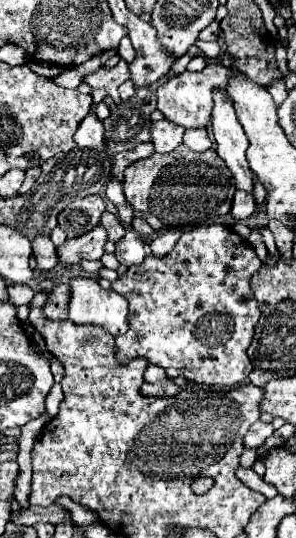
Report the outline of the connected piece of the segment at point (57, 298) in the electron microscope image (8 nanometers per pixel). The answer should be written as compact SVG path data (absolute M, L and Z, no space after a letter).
M58 284L48 292L46 306L42 308L46 318L50 320L66 320L68 318L68 296L70 296L70 286L68 284Z

